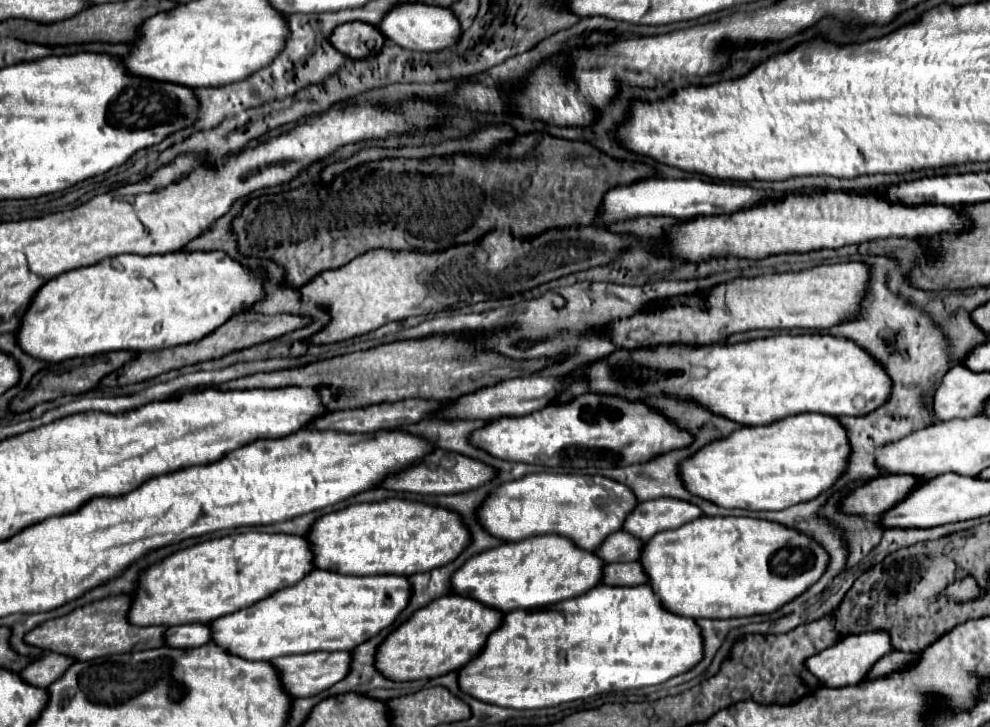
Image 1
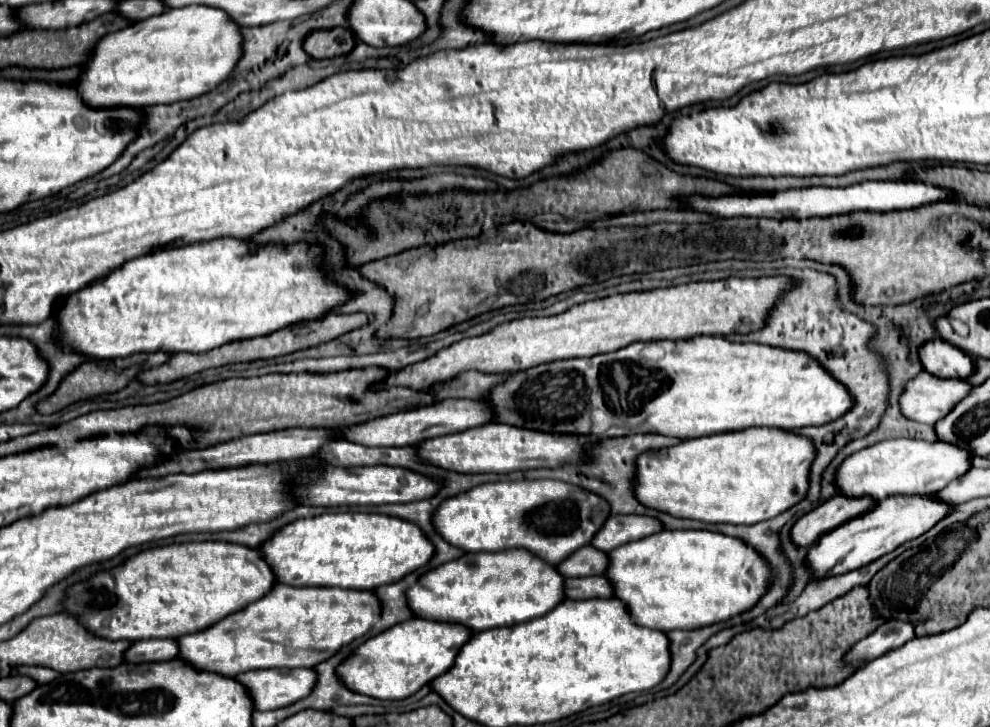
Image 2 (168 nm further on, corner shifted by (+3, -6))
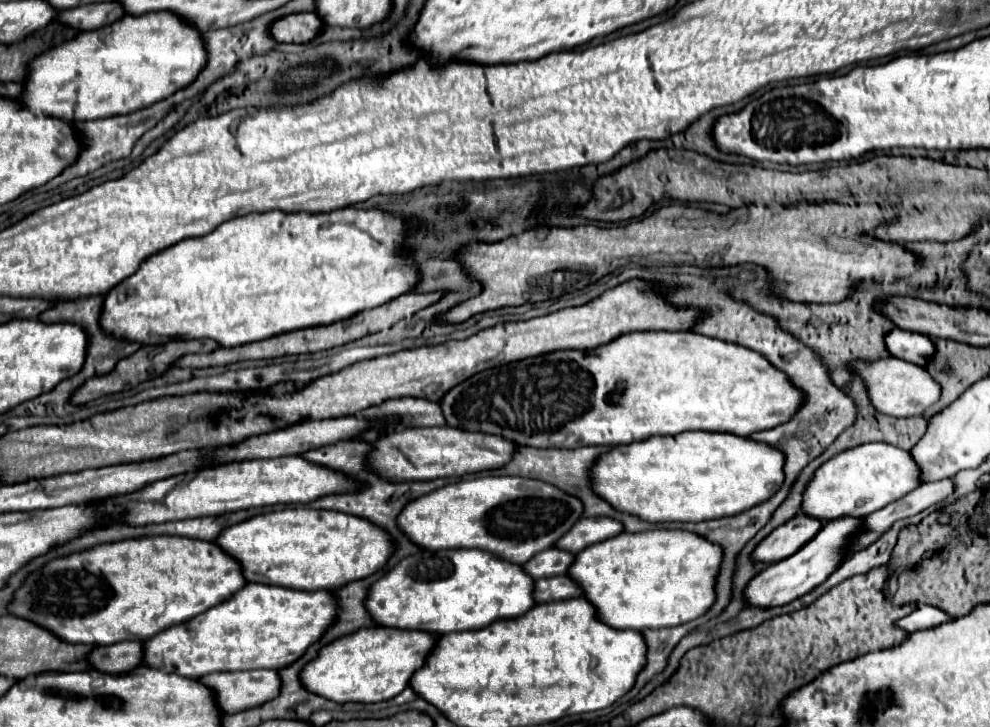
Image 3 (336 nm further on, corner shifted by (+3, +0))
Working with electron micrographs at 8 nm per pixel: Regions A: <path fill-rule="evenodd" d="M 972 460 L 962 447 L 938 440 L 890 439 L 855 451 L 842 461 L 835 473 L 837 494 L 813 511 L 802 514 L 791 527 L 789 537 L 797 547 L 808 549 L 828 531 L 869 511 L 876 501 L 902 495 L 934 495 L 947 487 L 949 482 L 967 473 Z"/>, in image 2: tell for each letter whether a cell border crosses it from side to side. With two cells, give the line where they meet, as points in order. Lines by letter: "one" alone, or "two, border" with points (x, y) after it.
A: two, border (837, 495), (850, 497), (864, 495), (870, 496), (875, 501)

